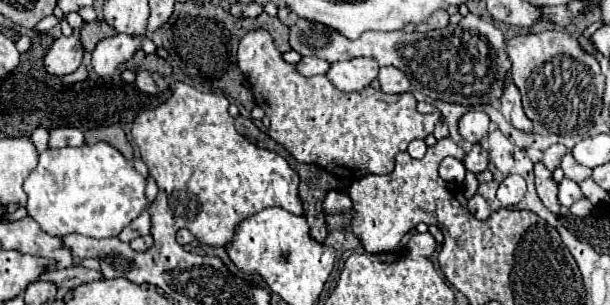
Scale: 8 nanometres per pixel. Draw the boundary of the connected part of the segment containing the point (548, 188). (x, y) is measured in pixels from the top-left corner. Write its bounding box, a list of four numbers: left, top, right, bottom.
[534,163,560,215]

